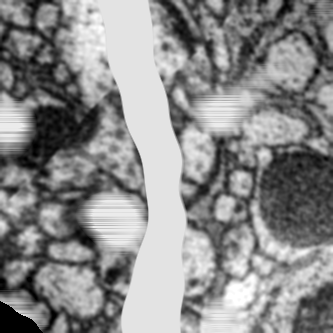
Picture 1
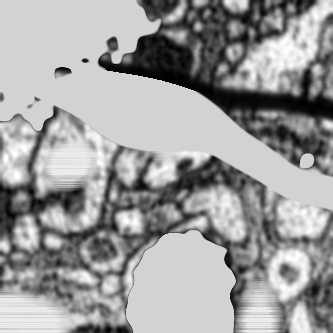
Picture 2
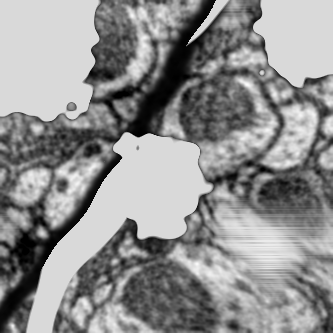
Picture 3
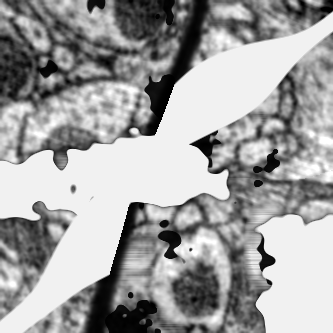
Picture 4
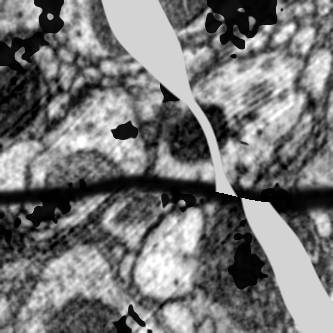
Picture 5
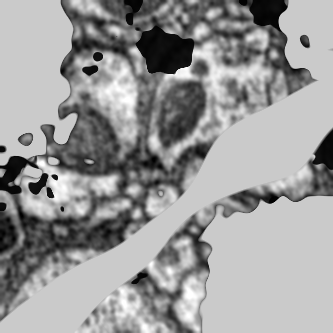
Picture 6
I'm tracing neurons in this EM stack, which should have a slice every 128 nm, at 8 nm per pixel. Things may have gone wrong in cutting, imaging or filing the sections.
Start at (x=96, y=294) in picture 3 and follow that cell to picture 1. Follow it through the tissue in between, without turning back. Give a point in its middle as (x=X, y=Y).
(x=5, y=72)

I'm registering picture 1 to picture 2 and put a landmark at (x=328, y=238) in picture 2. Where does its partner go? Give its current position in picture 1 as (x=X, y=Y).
(x=321, y=48)

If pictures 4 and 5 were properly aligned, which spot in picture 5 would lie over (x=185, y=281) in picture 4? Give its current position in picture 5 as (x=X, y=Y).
(x=161, y=254)

